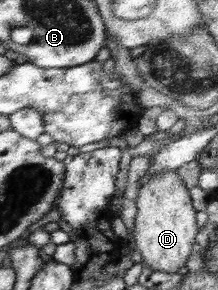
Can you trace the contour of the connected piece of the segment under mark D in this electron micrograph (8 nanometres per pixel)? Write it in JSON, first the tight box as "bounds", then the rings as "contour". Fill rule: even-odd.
{"bounds":[130,170,197,273],"contour":[[[160,170],[138,188],[135,199],[137,214],[130,231],[130,241],[141,253],[143,266],[161,272],[177,273],[177,268],[183,266],[191,256],[191,248],[195,248],[193,244],[197,236],[197,212],[193,208],[187,187],[178,170]]]}

